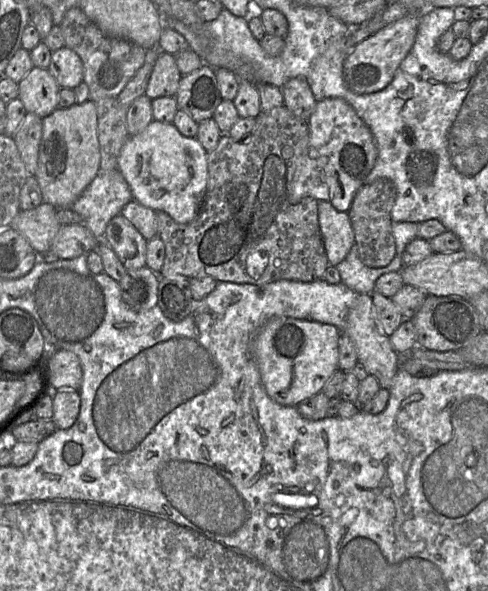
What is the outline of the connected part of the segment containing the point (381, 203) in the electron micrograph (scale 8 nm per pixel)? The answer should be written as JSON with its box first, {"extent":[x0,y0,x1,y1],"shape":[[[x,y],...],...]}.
{"extent":[347,178,397,268],"shape":[[[378,178],[364,184],[355,194],[347,212],[355,235],[355,243],[361,262],[371,268],[384,267],[395,254],[395,240],[392,232],[391,210],[397,196],[395,183],[388,178]]]}

